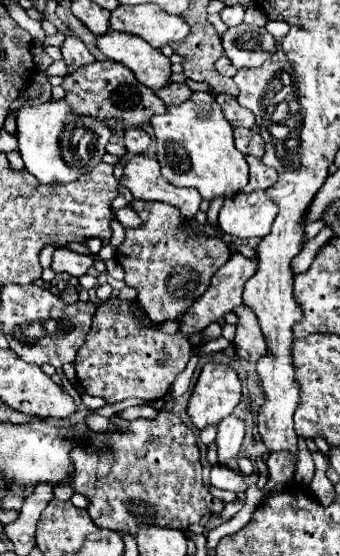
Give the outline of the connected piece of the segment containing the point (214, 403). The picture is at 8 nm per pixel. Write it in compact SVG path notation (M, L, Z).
M206 363L186 413L196 429L218 425L224 417L232 415L234 407L240 403L240 395L240 379L234 369L220 363Z

